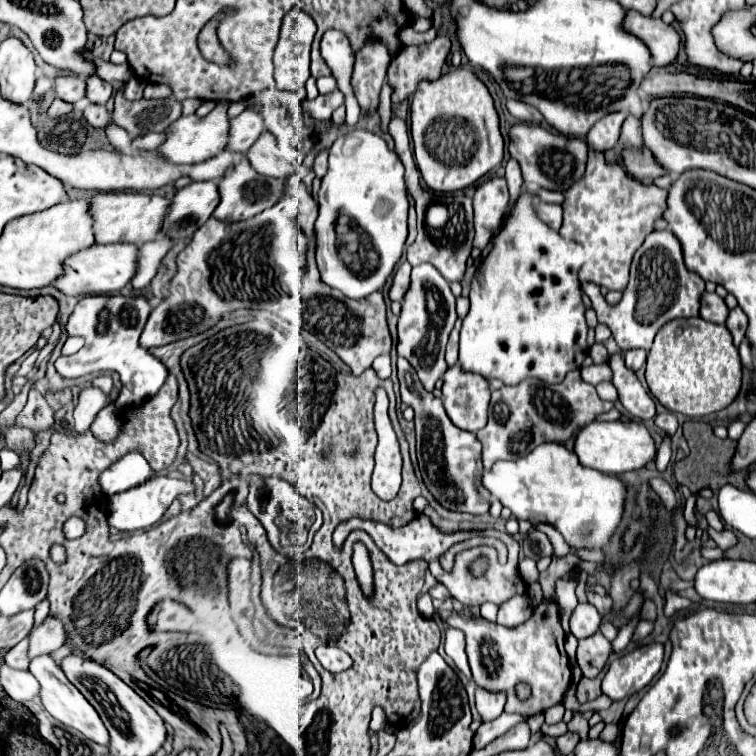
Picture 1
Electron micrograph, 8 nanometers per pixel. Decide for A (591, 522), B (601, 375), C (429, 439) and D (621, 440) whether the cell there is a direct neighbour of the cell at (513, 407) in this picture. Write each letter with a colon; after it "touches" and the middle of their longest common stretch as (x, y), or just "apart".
A: touches (524, 455)
B: touches (585, 380)
C: touches (481, 450)
D: touches (584, 427)

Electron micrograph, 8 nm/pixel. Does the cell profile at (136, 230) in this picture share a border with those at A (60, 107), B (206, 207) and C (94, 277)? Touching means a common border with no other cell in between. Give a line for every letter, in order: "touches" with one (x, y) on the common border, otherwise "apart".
A: apart
B: touches (168, 215)
C: touches (119, 241)

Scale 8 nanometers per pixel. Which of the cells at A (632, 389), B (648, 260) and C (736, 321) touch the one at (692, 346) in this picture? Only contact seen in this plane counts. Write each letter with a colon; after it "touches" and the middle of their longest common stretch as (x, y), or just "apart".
A: touches (650, 393)
B: touches (666, 323)
C: touches (731, 335)

